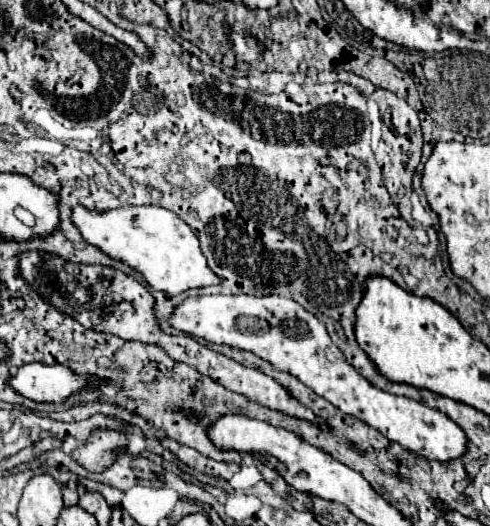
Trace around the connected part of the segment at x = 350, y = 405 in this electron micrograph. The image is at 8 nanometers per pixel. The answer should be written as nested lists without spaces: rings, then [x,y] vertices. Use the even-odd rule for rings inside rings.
[[[216,294],[216,296],[188,296],[168,316],[168,324],[172,328],[180,330],[180,332],[186,332],[186,334],[194,336],[194,338],[204,338],[206,342],[212,342],[212,344],[226,344],[226,346],[232,346],[236,350],[246,350],[246,352],[256,354],[258,358],[270,362],[276,370],[296,376],[302,384],[312,388],[314,394],[322,396],[324,400],[334,404],[338,410],[362,420],[364,424],[368,424],[368,426],[372,426],[376,430],[380,430],[380,434],[384,434],[388,440],[398,442],[402,448],[406,448],[406,450],[410,450],[414,454],[420,454],[420,456],[424,456],[428,460],[448,462],[448,460],[460,458],[466,452],[466,434],[456,422],[452,422],[440,410],[424,406],[422,402],[410,400],[406,396],[394,396],[394,394],[382,392],[376,386],[368,384],[368,380],[364,380],[344,360],[344,354],[336,346],[332,346],[332,340],[330,340],[324,324],[314,314],[310,314],[298,302],[294,302],[290,298],[280,298],[280,296],[256,298],[256,296],[246,296],[246,294],[244,296],[222,296],[222,294]],[[242,316],[252,316],[252,318],[258,318],[258,320],[266,320],[270,332],[256,332],[258,328],[254,324],[252,324],[252,332],[238,332],[238,328],[236,328],[238,326],[238,318],[242,318]]]

